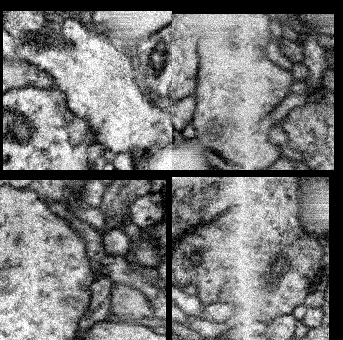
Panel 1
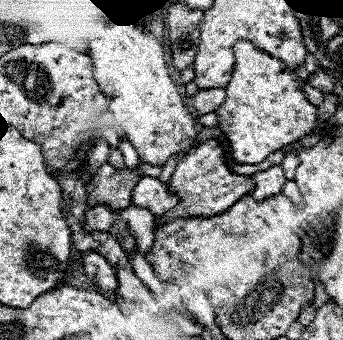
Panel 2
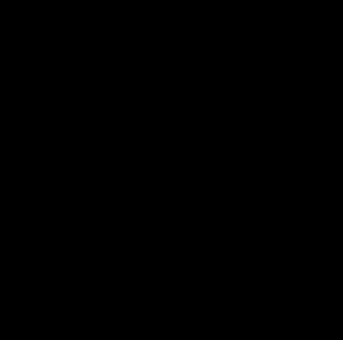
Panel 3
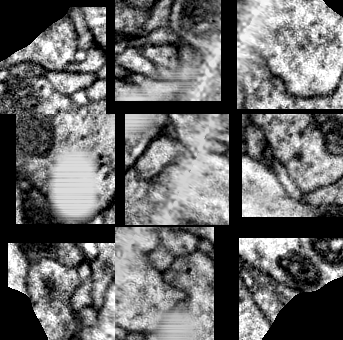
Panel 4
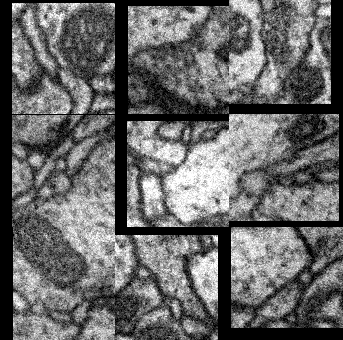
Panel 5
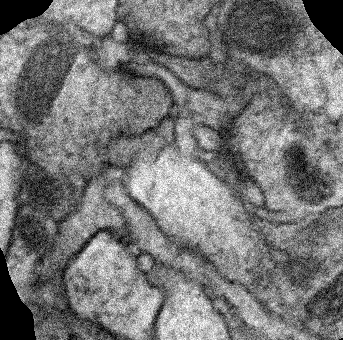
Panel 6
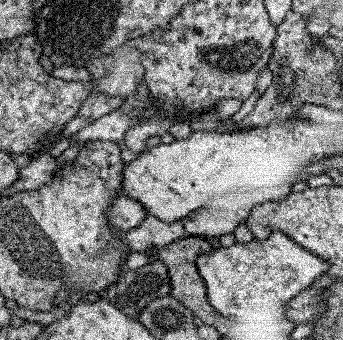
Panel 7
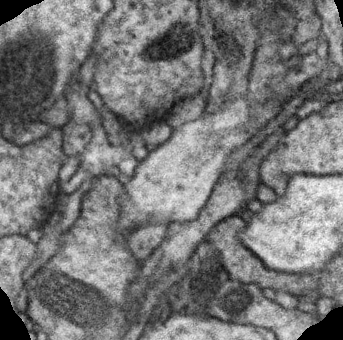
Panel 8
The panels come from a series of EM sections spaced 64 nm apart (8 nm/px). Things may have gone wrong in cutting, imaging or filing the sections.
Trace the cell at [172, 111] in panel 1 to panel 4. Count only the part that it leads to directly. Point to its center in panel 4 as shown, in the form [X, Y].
[160, 258]

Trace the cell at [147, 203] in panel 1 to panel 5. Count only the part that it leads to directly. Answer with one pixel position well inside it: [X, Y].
[153, 206]

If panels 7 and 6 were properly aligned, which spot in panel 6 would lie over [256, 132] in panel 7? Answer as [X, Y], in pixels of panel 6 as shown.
[241, 231]

